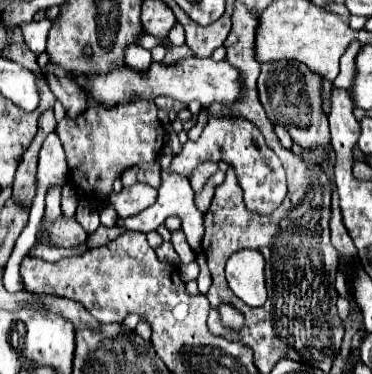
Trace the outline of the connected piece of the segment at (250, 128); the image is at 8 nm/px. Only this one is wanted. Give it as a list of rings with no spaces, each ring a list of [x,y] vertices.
[[[209,119],[201,137],[197,141],[187,141],[187,145],[183,145],[183,151],[173,157],[171,171],[187,177],[199,163],[205,161],[225,161],[227,165],[237,169],[239,183],[243,185],[245,205],[249,211],[267,215],[277,209],[285,199],[287,185],[283,165],[275,157],[275,153],[265,145],[261,131],[245,119]]]

